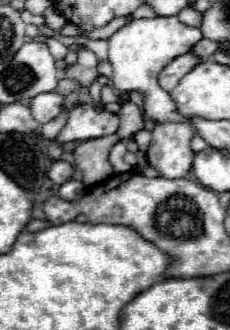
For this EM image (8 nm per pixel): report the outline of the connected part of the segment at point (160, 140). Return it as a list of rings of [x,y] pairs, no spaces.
[[[191,121],[157,123],[151,129],[151,145],[147,149],[147,163],[165,179],[181,179],[193,167],[191,139],[197,135]]]

